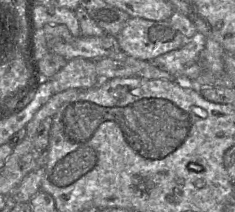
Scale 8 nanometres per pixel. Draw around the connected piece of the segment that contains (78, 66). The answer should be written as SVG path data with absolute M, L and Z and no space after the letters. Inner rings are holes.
M74 58L58 71L51 79L53 92L60 93L68 89L87 90L99 83L95 61Z

